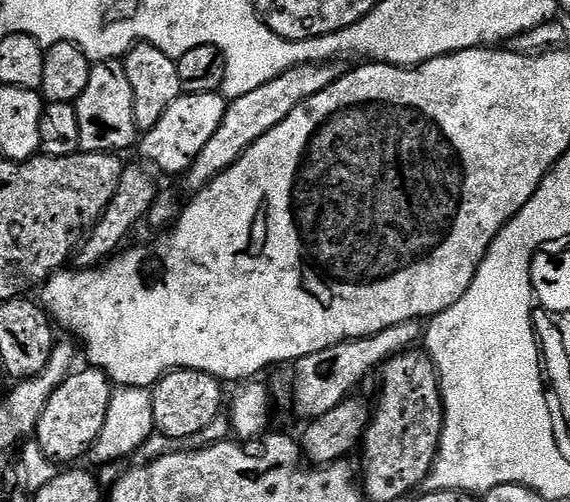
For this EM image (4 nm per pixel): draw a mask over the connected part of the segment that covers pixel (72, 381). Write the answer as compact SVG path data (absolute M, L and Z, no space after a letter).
M94 368L76 369L69 377L49 396L49 404L45 404L45 412L41 412L41 420L37 424L33 438L39 442L45 454L49 456L56 464L75 464L92 453L92 447L95 445L98 436L101 434L101 428L105 425L105 418L108 415L110 398L113 391L113 383L108 378L104 370Z

